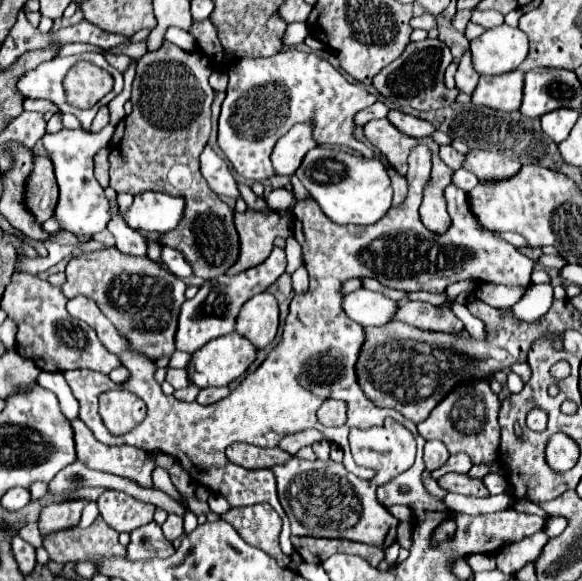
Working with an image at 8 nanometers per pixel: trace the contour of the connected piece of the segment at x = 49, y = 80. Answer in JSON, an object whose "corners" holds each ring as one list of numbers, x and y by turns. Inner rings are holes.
{"corners":[[80,54,80,56,66,56,66,58,58,56,58,58,54,58,54,60,48,60,48,62,44,62,44,64,40,64,36,70,32,70,32,72,24,74,24,78,18,82,18,90,20,90,26,98,46,98,46,100,54,102,62,112,70,112,70,114,74,114,74,116,82,122,82,128,84,128,84,130,90,130,90,124,92,124,92,120,94,120,96,112,98,112,104,104,108,104,116,94,120,94,120,92,122,92,122,74,120,74,116,68,112,68,112,66,106,62,106,58,104,58,102,54],[78,60,88,60,88,62,96,64,96,66,100,66,100,68,104,68,104,70,112,72,112,76,114,78,112,91,104,96,104,98,102,98,100,102,92,108,92,110,80,110,80,108,74,108,74,106,66,104,66,92,62,90,62,80,64,80,64,76,66,76,68,68,70,68,70,66,74,66]]}

